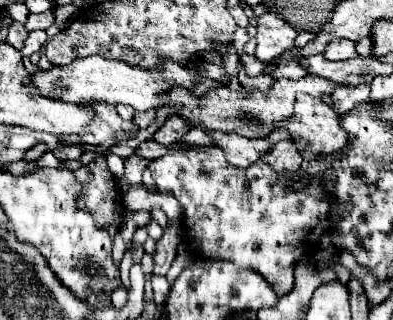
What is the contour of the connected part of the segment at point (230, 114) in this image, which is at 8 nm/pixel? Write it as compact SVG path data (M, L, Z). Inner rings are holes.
M305 76L301 80L275 80L273 90L269 94L261 92L233 92L229 88L217 88L209 90L201 96L195 96L189 88L171 88L161 96L161 100L167 104L181 104L179 116L185 118L191 126L201 126L207 130L227 132L227 134L239 134L245 138L267 138L281 120L289 118L293 114L293 102L297 92L307 92L311 96L331 94L337 86L325 78L319 76Z

